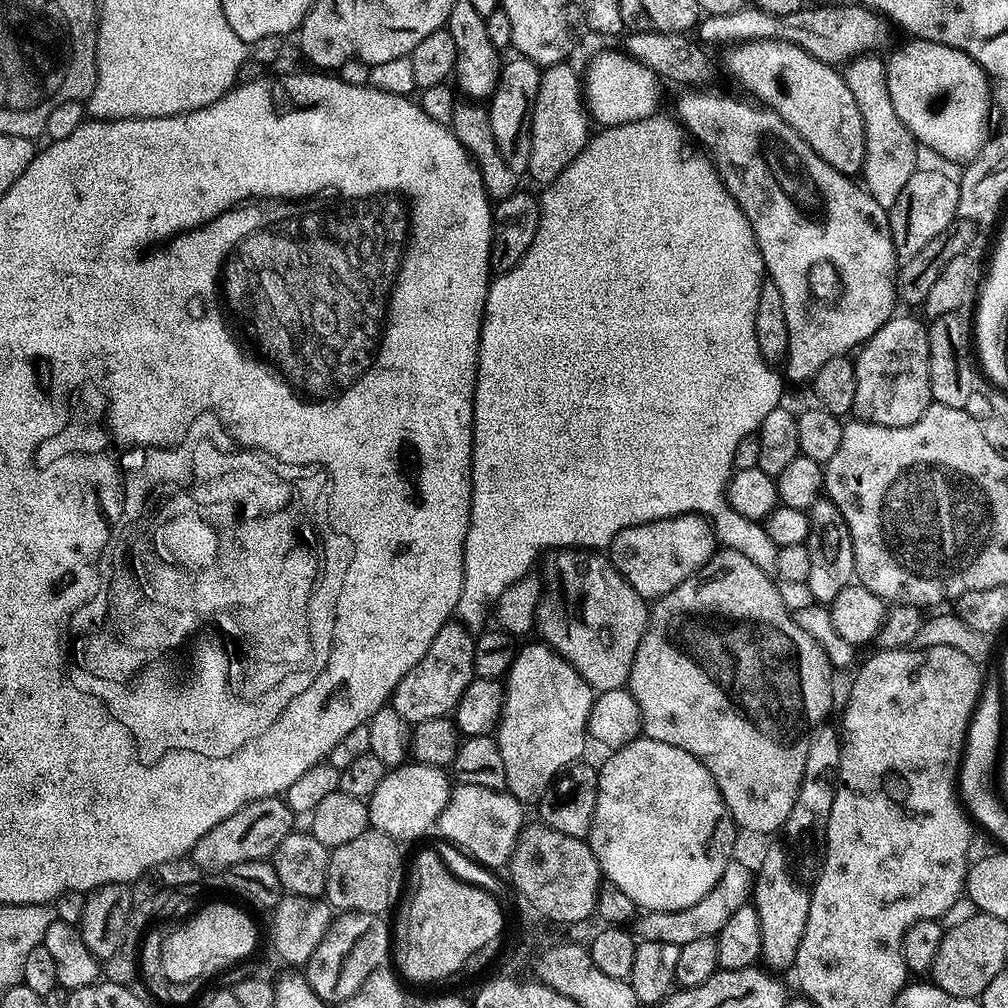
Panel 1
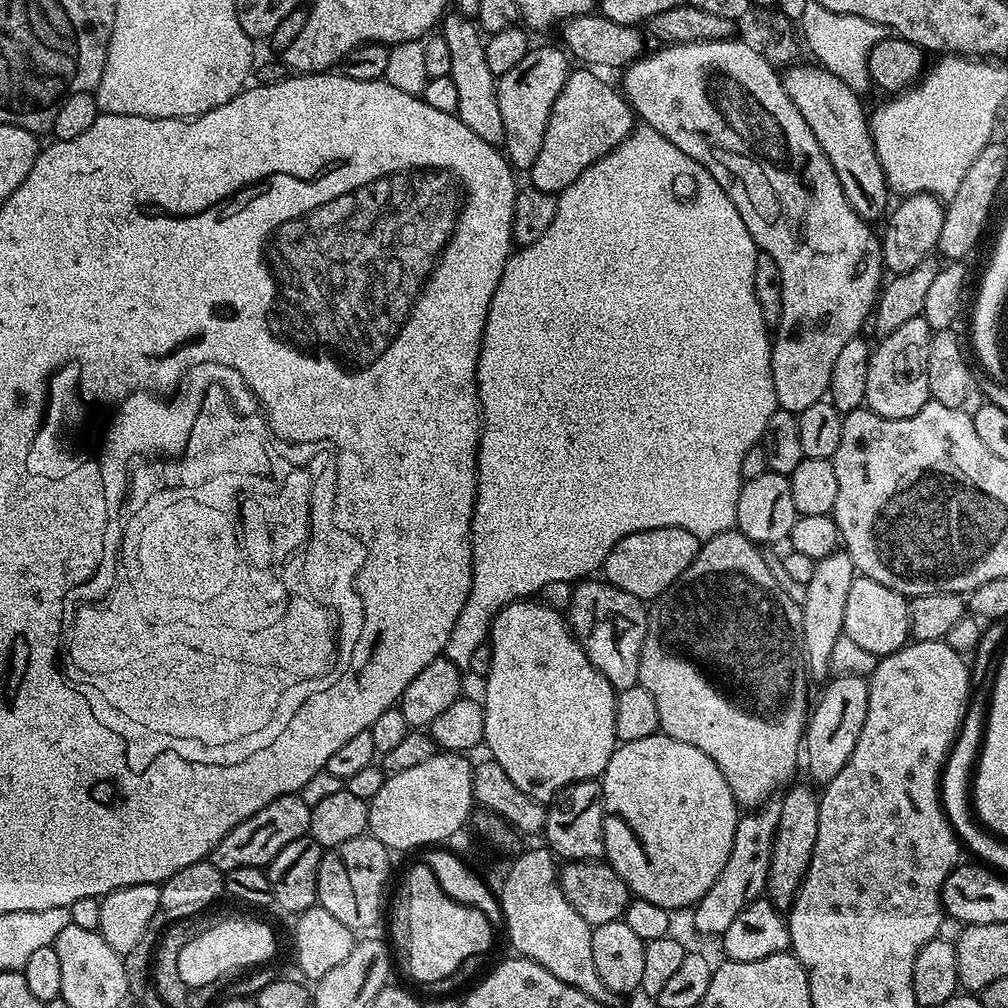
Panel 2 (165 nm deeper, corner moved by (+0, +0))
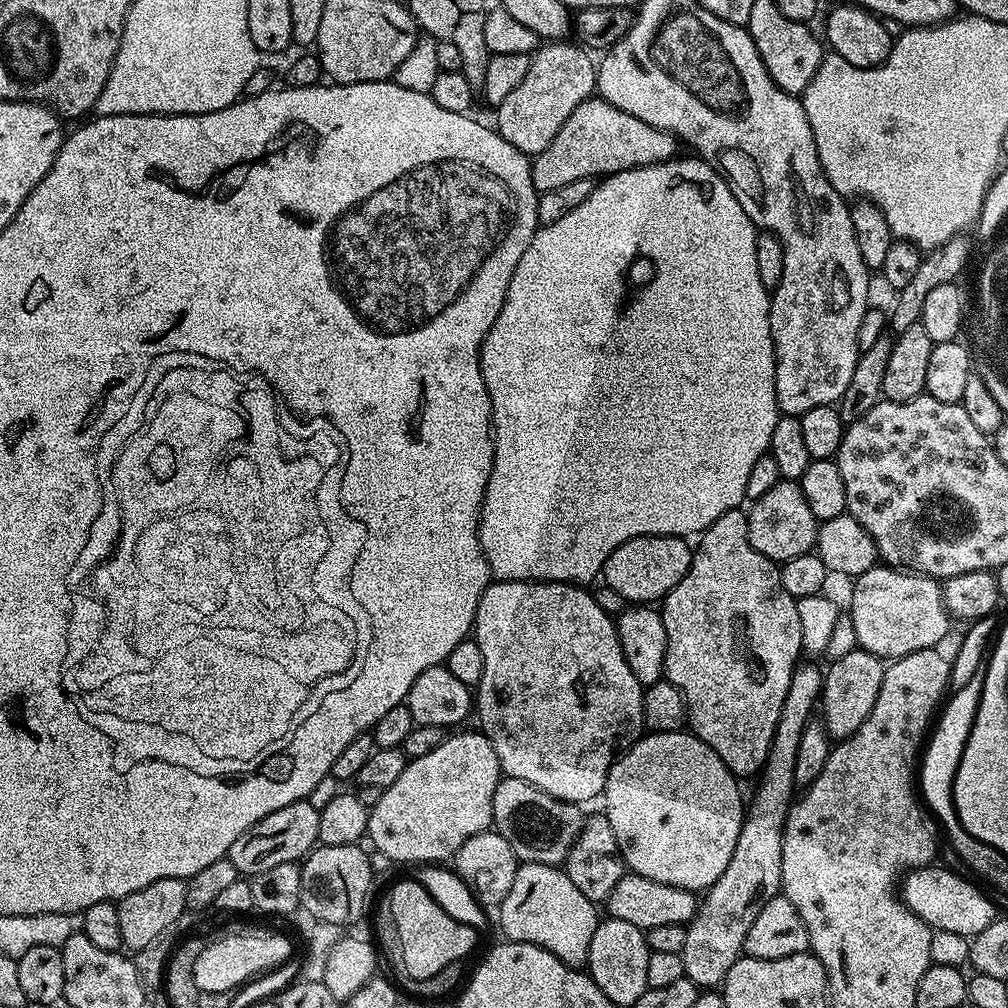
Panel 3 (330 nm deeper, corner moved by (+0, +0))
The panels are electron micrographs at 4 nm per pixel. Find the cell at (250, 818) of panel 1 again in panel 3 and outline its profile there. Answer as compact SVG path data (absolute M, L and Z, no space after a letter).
M299 800L290 806L282 806L282 810L274 810L274 814L266 814L262 822L254 822L250 830L243 832L234 841L234 846L230 846L226 858L234 862L237 873L244 878L262 874L262 870L271 870L274 866L303 861L304 857L317 847L320 839L319 821L320 810L310 806L307 800Z

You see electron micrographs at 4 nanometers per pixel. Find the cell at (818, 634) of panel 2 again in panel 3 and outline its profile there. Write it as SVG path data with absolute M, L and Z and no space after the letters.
M797 666L792 672L790 678L790 690L786 690L786 702L782 702L782 714L778 714L778 726L776 733L772 739L772 745L768 751L768 760L764 763L762 773L759 775L758 781L760 785L756 788L756 794L751 796L750 803L747 805L744 814L744 825L738 834L738 846L734 846L734 854L730 858L730 866L726 866L726 870L722 870L722 878L718 878L718 882L714 882L711 888L703 893L702 899L699 901L696 913L686 925L686 946L680 952L680 957L684 963L684 974L688 979L696 983L697 988L701 990L712 990L717 986L723 985L726 974L730 974L730 966L734 966L734 962L740 959L744 951L744 943L746 942L746 934L750 931L750 926L754 923L754 918L758 918L758 910L762 910L762 906L766 906L766 902L770 902L770 898L781 895L782 889L780 886L780 875L782 874L782 842L784 841L784 824L788 820L788 809L794 803L794 792L792 796L792 788L797 787L796 779L794 778L794 758L798 758L798 742L802 742L802 730L806 730L809 720L813 719L815 710L822 700L822 693L824 690L824 672L816 668L804 668L804 666Z

